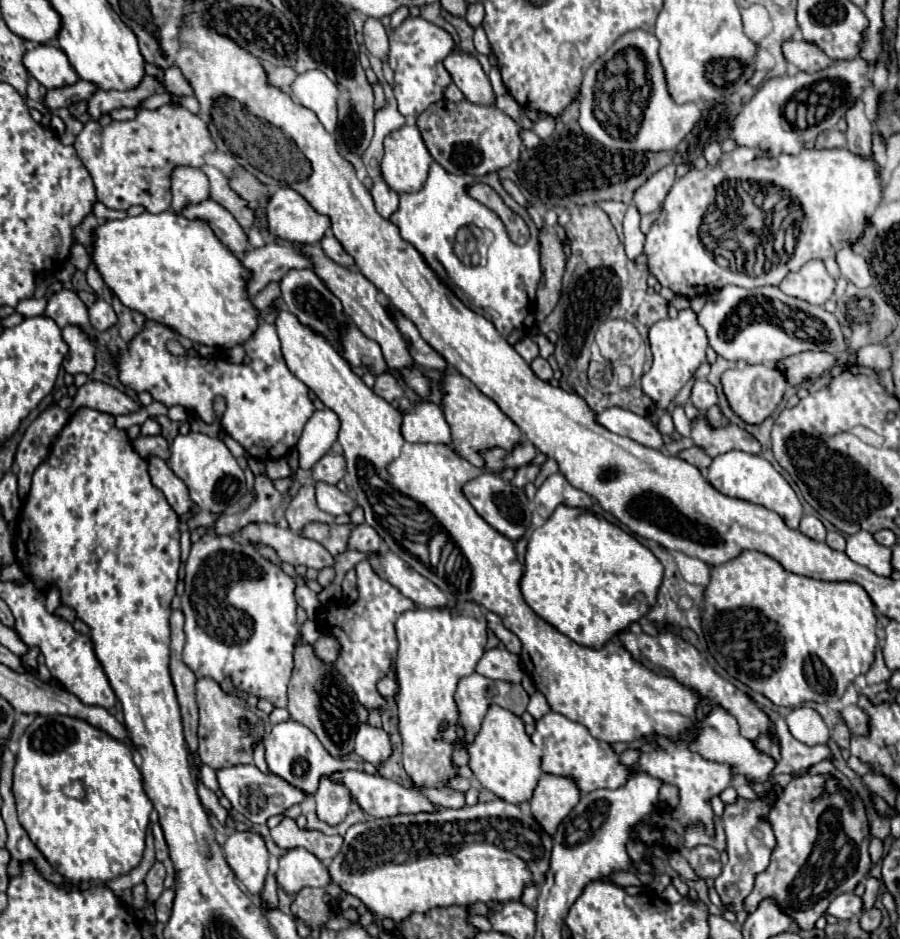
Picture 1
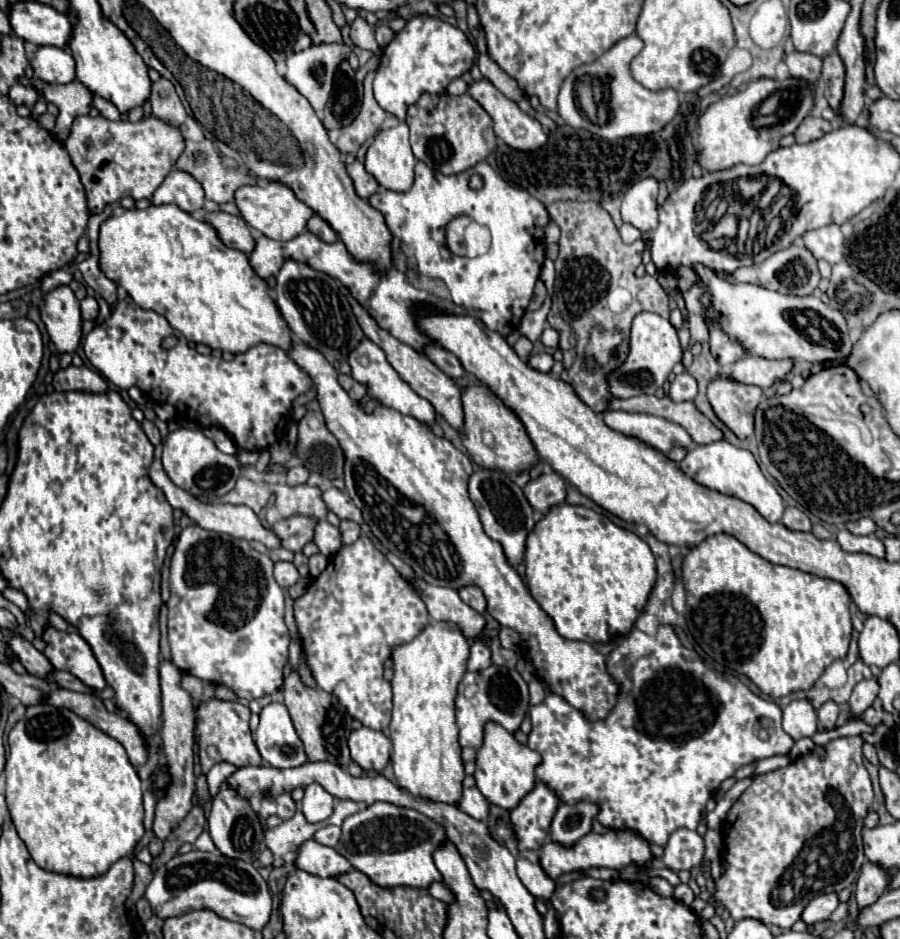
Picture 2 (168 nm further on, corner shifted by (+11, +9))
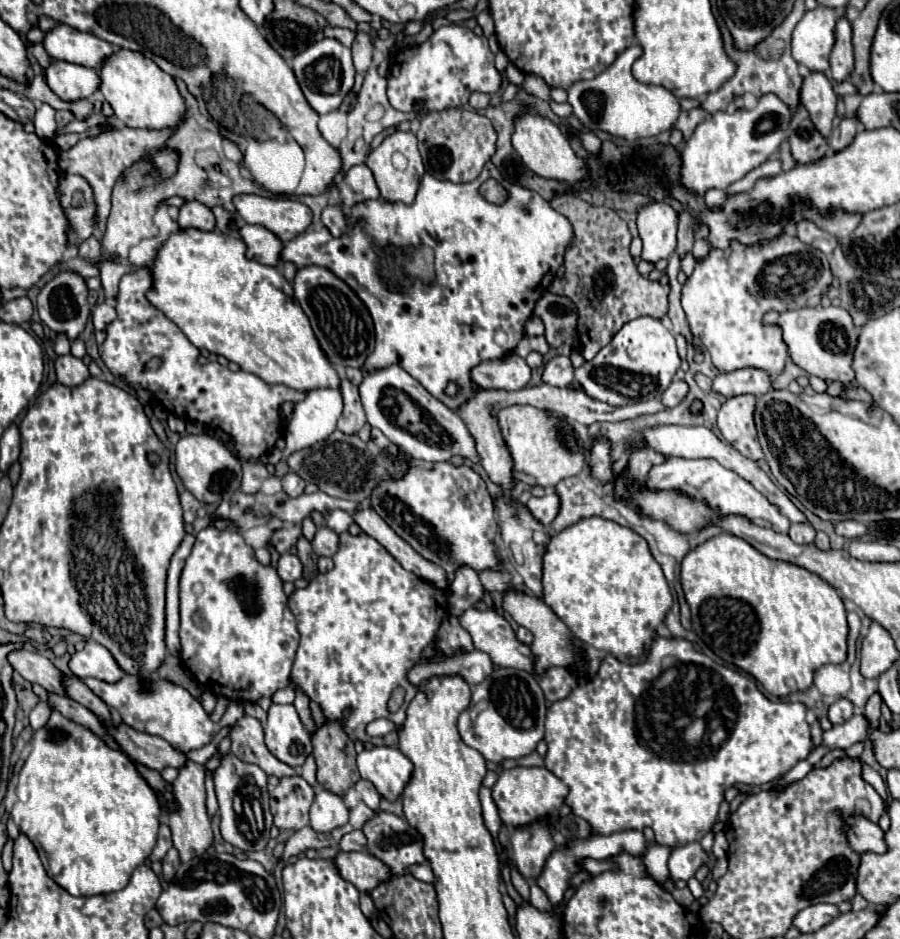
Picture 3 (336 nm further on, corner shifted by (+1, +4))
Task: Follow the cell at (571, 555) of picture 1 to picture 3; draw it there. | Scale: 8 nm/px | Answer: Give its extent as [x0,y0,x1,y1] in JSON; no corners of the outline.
[543,516,673,662]

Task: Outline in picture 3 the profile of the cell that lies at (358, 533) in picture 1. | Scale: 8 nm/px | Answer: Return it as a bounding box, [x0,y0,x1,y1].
[313,528,339,556]

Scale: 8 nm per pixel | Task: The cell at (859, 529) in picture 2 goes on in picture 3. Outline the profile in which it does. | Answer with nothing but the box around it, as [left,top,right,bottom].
[835,520,867,538]

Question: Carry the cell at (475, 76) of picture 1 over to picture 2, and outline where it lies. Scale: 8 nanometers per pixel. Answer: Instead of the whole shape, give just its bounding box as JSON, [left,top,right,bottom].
[469,81,549,151]

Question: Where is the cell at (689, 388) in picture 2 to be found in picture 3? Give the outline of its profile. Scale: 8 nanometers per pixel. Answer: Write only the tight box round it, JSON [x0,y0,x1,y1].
[663,380,689,408]

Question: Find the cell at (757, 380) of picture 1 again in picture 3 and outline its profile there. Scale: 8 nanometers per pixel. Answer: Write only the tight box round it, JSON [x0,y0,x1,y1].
[717,394,763,460]

